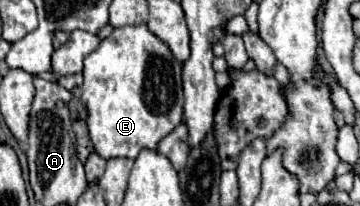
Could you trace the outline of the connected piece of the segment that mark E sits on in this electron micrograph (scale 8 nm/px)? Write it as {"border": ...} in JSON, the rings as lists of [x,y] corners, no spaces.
{"border":[[[146,24],[114,28],[114,32],[102,40],[102,44],[84,60],[84,84],[82,100],[88,108],[88,130],[94,150],[102,158],[136,158],[142,148],[156,148],[158,142],[170,134],[182,122],[182,64],[172,56],[170,48],[154,36]]]}

